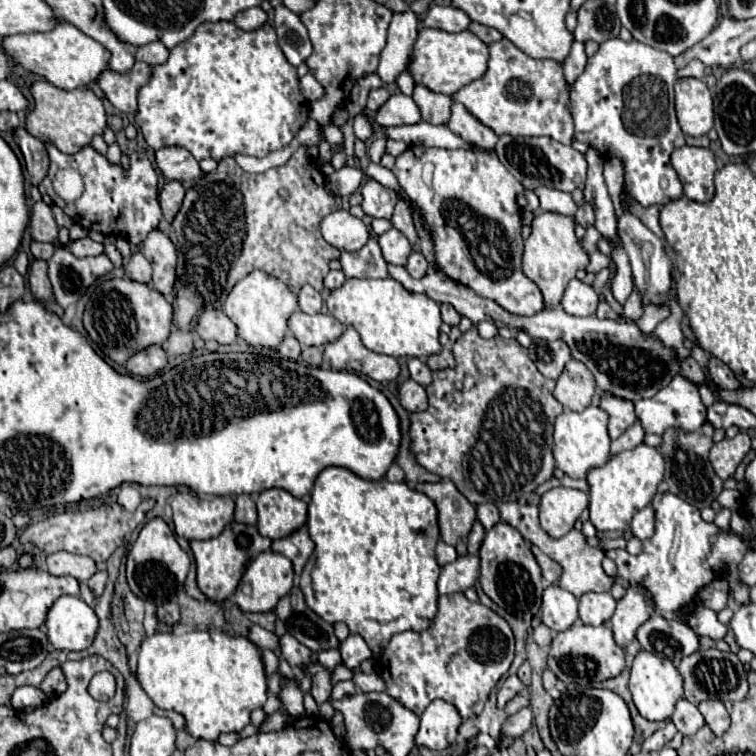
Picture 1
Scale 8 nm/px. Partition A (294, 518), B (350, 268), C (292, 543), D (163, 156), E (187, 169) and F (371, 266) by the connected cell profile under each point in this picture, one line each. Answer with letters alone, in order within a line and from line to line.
A
B F
C
D E

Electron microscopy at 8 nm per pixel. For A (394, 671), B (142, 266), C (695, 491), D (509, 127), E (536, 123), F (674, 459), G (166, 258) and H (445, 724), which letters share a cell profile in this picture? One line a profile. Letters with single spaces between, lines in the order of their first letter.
A
B
C F
D E
G
H

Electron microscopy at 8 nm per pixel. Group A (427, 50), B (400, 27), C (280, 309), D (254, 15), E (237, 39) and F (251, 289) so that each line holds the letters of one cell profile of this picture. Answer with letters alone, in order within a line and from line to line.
A
B
C F
D
E

